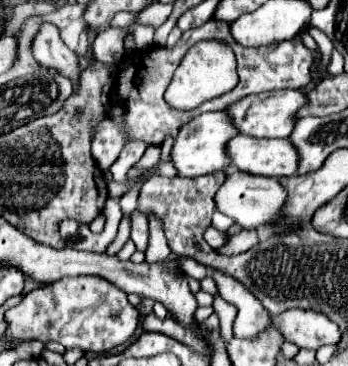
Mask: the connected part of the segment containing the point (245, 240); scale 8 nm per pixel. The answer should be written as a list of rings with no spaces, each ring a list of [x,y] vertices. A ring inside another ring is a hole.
[[[242,230],[232,235],[230,240],[217,252],[221,255],[238,255],[251,249],[258,242],[258,235],[255,230]]]

